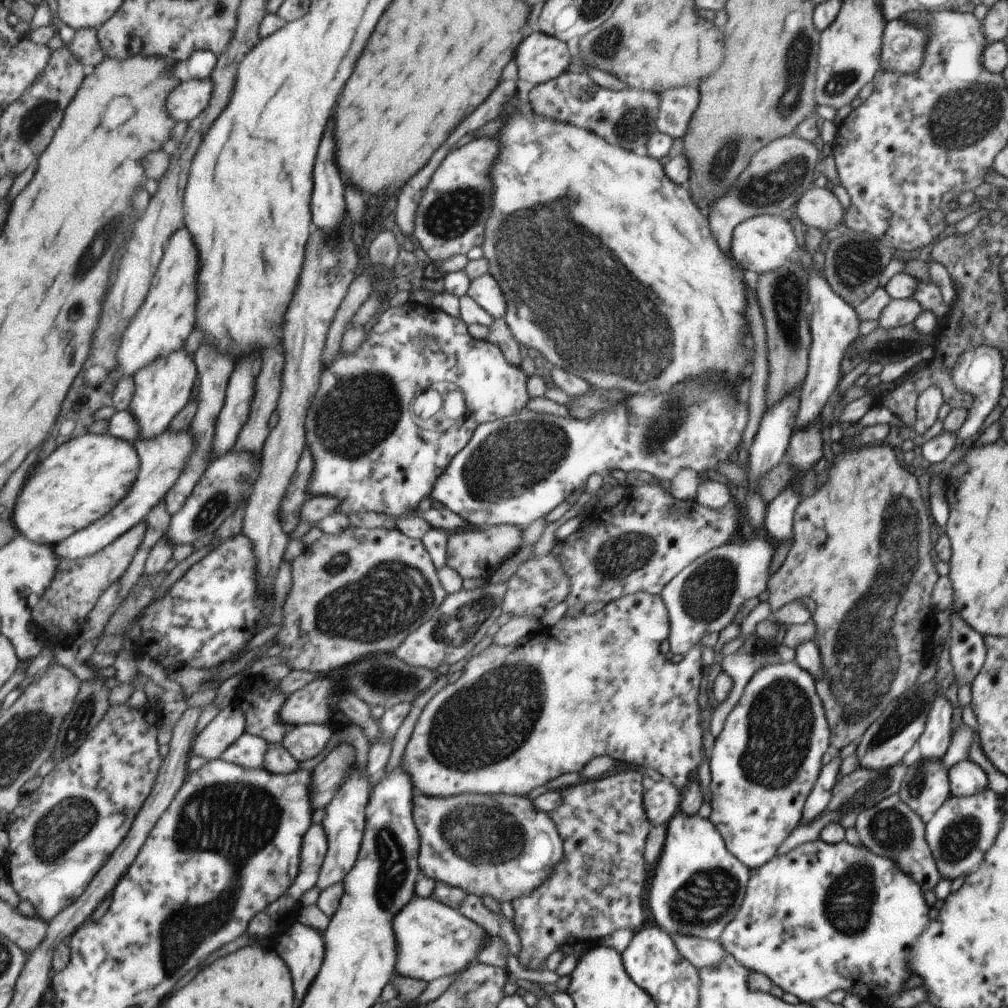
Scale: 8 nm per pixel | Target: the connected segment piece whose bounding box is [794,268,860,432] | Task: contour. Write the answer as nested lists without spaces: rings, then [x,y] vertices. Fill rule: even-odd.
[[[812,268],[810,272],[806,272],[808,276],[808,296],[811,297],[812,303],[812,368],[808,368],[808,380],[802,386],[802,394],[800,394],[800,410],[796,416],[796,424],[794,424],[794,432],[804,430],[806,426],[812,426],[814,422],[818,422],[826,402],[830,400],[830,396],[834,394],[838,382],[840,382],[841,371],[840,364],[844,358],[844,353],[849,346],[859,337],[858,327],[859,318],[852,306],[846,304],[840,296],[838,296],[822,278],[822,274]]]

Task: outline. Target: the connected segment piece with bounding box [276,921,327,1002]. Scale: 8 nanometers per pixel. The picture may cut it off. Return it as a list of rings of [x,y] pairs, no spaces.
[[[298,921],[276,944],[278,950],[284,952],[288,964],[292,964],[298,986],[298,1000],[302,1002],[312,982],[316,982],[316,978],[320,976],[320,968],[324,966],[327,955],[326,940],[320,930]]]

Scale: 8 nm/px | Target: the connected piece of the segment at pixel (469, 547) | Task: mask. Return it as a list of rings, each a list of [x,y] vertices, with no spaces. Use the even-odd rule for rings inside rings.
[[[512,524],[468,528],[450,533],[446,546],[446,564],[463,578],[490,578],[502,563],[516,554],[523,544],[524,528]]]

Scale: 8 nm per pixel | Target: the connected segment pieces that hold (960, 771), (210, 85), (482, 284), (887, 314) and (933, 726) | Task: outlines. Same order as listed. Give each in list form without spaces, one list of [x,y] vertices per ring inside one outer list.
[[[962,760],[954,764],[949,772],[951,796],[966,797],[989,788],[986,772],[975,762]]]
[[[187,78],[176,92],[172,92],[172,100],[168,100],[168,110],[178,122],[194,122],[210,106],[215,95],[215,80]]]
[[[489,272],[471,281],[467,295],[484,308],[492,318],[502,319],[509,310],[509,302],[501,282]]]
[[[914,298],[892,299],[880,313],[879,326],[892,331],[895,328],[913,324],[924,311],[923,305]]]
[[[939,696],[932,704],[931,714],[928,715],[927,728],[920,738],[918,746],[921,750],[921,762],[934,762],[942,760],[952,736],[952,704]]]

